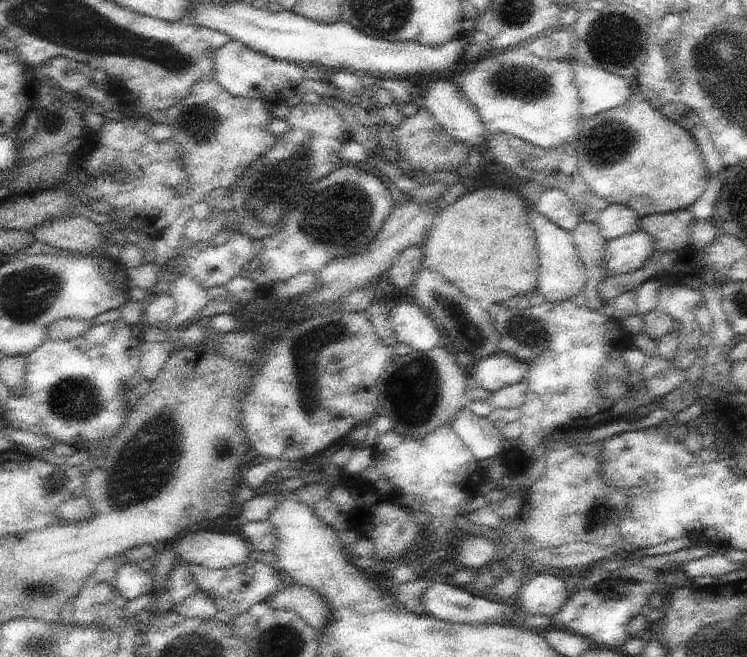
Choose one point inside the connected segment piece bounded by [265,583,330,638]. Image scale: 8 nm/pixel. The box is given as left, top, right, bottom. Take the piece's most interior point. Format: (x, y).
(310, 605)

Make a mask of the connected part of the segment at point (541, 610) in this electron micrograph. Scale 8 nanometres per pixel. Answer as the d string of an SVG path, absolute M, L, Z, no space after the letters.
M547 574L534 575L521 588L518 603L523 612L553 617L568 602L564 581Z

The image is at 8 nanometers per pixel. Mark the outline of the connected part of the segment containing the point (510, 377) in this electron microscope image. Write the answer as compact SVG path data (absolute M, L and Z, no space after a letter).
M498 350L497 354L476 362L468 372L470 380L494 394L506 386L526 380L531 366L514 355Z

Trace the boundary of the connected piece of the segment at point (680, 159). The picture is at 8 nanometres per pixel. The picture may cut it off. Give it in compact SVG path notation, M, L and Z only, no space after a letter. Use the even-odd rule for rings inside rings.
M636 81L632 83L632 88L632 96L625 103L599 112L583 122L582 132L574 142L578 170L594 194L609 204L620 203L631 208L640 218L687 209L704 194L709 181L702 151L685 128L672 122L644 98ZM586 128L590 128L588 136L584 132Z

